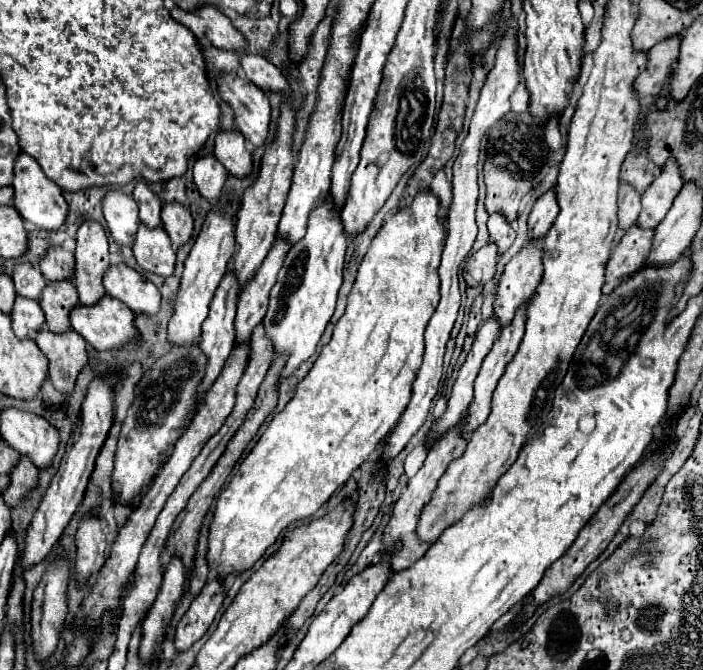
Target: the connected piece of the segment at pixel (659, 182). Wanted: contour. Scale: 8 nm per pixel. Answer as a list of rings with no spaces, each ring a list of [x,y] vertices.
[[[667,163],[665,171],[651,183],[651,187],[641,195],[641,215],[637,225],[641,229],[655,229],[673,205],[673,199],[681,191],[681,175],[677,175],[677,163]]]

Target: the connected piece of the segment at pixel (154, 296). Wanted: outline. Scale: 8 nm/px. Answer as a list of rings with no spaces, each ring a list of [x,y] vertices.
[[[123,261],[109,265],[109,269],[103,275],[103,287],[111,297],[123,301],[135,313],[155,315],[159,311],[159,289]]]

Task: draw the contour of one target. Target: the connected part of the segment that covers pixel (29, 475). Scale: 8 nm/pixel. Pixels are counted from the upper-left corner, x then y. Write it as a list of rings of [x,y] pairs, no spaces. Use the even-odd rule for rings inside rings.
[[[21,455],[17,465],[11,469],[9,477],[11,477],[11,483],[3,491],[3,499],[11,507],[21,503],[25,497],[29,497],[31,489],[37,485],[37,467],[33,465],[33,461],[29,461],[29,457]]]

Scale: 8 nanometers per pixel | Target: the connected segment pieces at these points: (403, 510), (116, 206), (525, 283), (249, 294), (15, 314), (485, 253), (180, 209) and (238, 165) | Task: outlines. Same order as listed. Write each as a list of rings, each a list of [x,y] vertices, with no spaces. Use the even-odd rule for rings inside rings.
[[[453,427],[451,435],[445,435],[445,439],[441,439],[441,443],[437,443],[437,447],[433,447],[433,451],[427,455],[423,467],[419,469],[419,473],[409,479],[407,491],[403,491],[399,501],[395,503],[393,515],[391,515],[391,519],[389,519],[389,523],[383,531],[383,537],[381,537],[383,549],[379,551],[381,555],[389,555],[389,567],[391,567],[393,573],[401,571],[401,569],[407,569],[411,563],[421,559],[425,555],[425,551],[429,549],[429,545],[425,541],[421,541],[417,531],[415,531],[417,523],[419,523],[419,517],[421,517],[425,505],[429,503],[433,491],[437,489],[437,483],[443,477],[443,473],[447,471],[449,463],[459,459],[463,455],[465,447],[467,447],[467,439],[457,439],[457,427]]]
[[[113,189],[107,191],[103,197],[103,217],[107,221],[111,237],[117,241],[117,245],[133,245],[137,227],[139,227],[139,209],[131,195]]]
[[[537,239],[537,243],[525,243],[525,247],[505,265],[493,301],[493,315],[501,327],[511,323],[515,311],[533,297],[541,281],[541,243],[543,239]]]
[[[277,235],[269,255],[257,269],[257,273],[247,281],[239,295],[237,303],[237,319],[235,319],[235,331],[237,331],[237,343],[243,343],[251,337],[253,327],[263,321],[267,303],[269,303],[269,293],[273,289],[273,283],[277,279],[277,273],[283,265],[283,259],[289,251],[289,243],[285,237]]]
[[[17,295],[9,315],[11,315],[11,327],[15,335],[21,337],[33,337],[35,331],[43,327],[43,319],[45,319],[45,313],[41,311],[39,303],[35,299],[25,299],[21,295]]]
[[[493,243],[471,253],[463,263],[463,279],[467,287],[485,285],[487,281],[491,281],[495,275],[495,263],[497,263],[497,247],[493,247]]]
[[[173,201],[173,203],[165,203],[161,209],[161,221],[165,231],[171,237],[171,243],[175,249],[179,249],[181,245],[185,245],[193,233],[193,219],[191,213],[185,205]]]
[[[237,129],[221,131],[215,137],[213,155],[225,165],[225,169],[235,177],[245,177],[253,169],[251,153],[245,149],[245,139]]]

